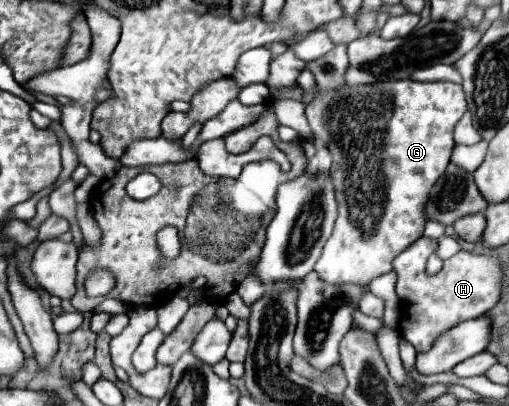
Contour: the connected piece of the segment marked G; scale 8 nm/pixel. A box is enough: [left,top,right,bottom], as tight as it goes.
[307,80,467,284]

